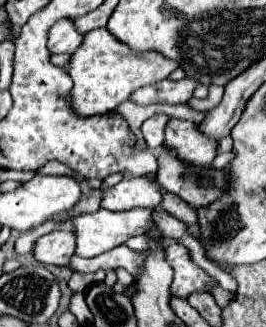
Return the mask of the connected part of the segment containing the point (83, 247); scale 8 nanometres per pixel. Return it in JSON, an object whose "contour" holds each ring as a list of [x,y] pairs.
{"contour":[[[133,208],[127,212],[109,212],[109,210],[97,210],[93,214],[79,214],[73,218],[73,230],[77,234],[77,256],[83,258],[95,258],[115,246],[125,244],[129,238],[139,236],[149,232],[151,228],[155,228],[155,220],[153,220],[153,212],[157,208]]]}

